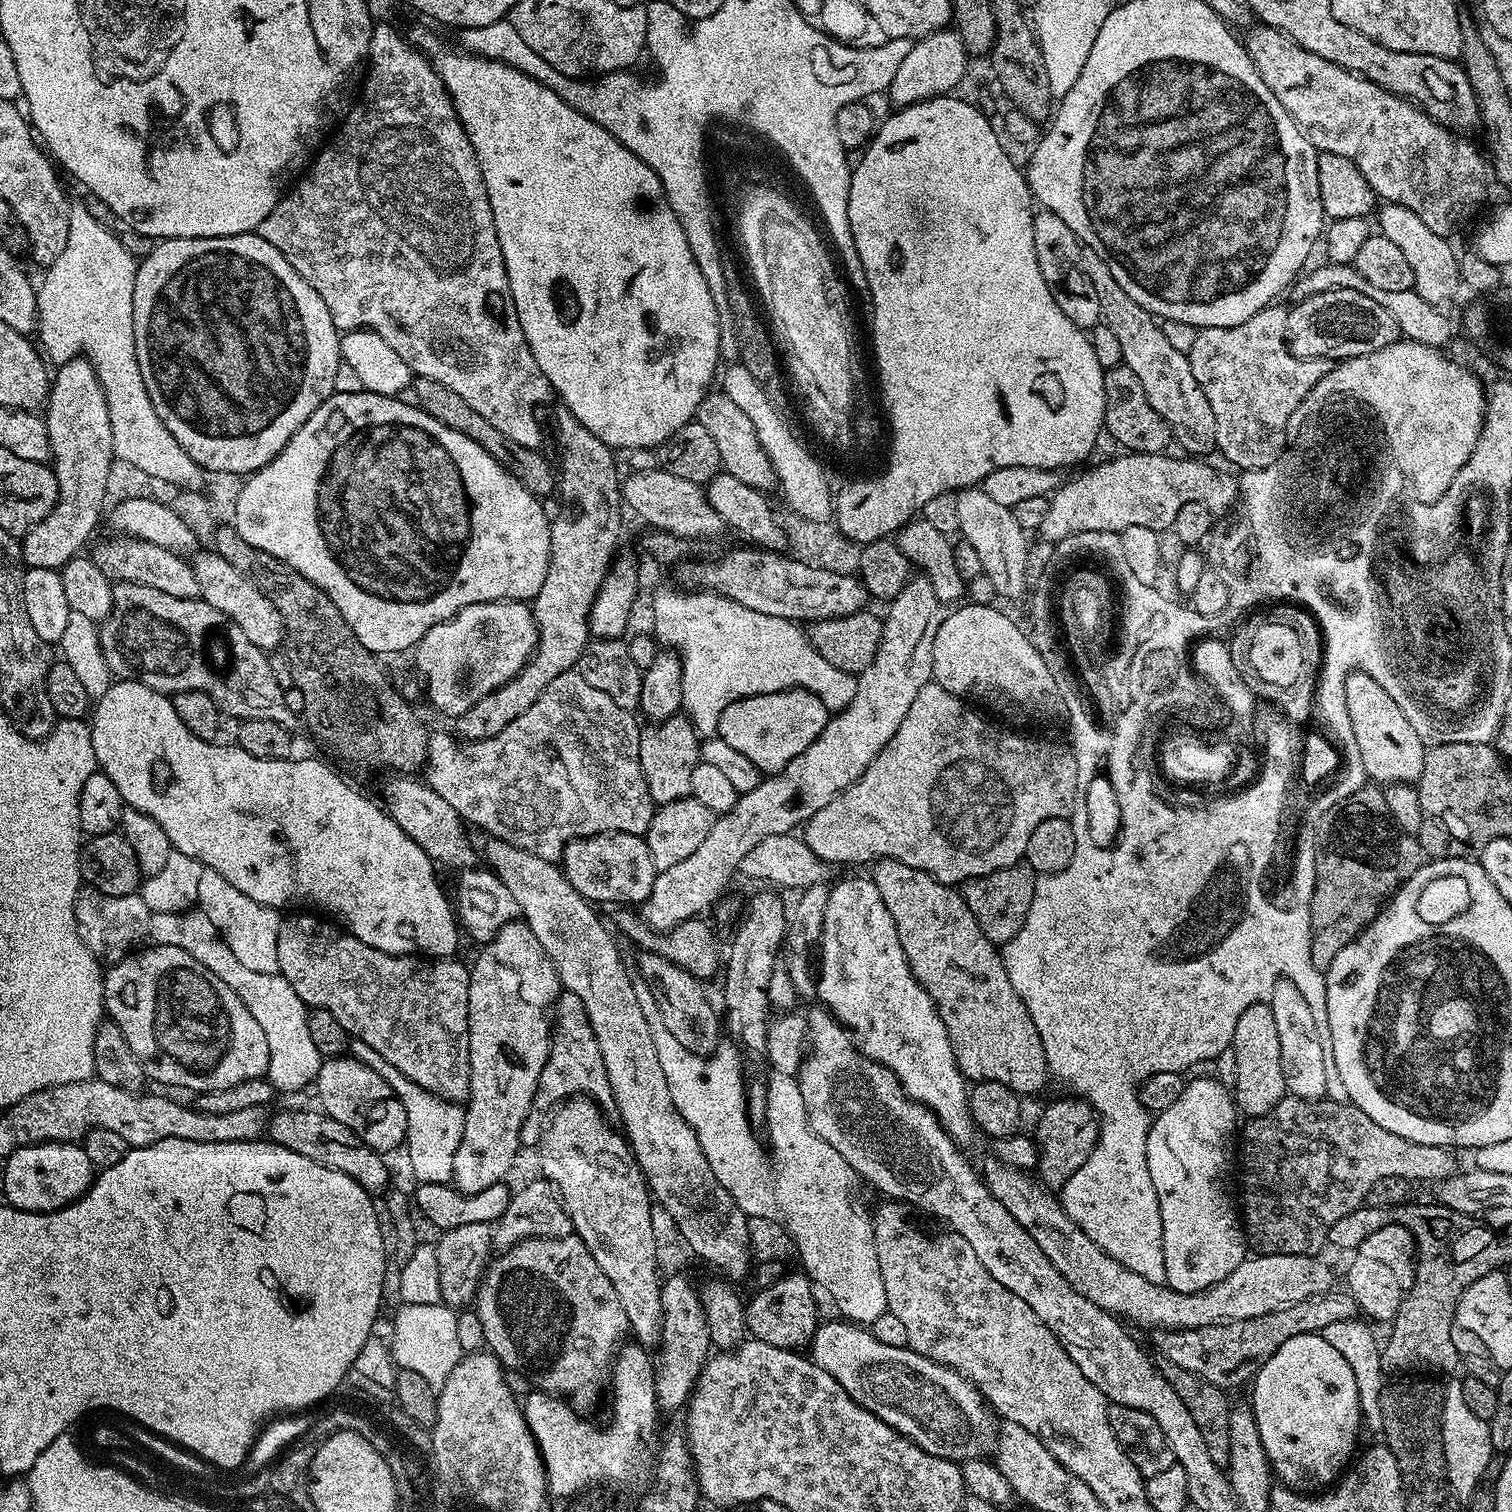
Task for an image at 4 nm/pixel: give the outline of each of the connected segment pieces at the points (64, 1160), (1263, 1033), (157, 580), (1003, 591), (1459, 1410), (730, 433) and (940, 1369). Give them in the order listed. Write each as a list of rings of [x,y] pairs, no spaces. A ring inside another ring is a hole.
[[[76,1142],[27,1144],[9,1154],[3,1164],[3,1199],[23,1212],[57,1212],[84,1195],[94,1179],[90,1158],[86,1158],[86,1150]]]
[[[1271,1003],[1246,1006],[1238,1026],[1234,1026],[1232,1039],[1234,1058],[1238,1066],[1234,1085],[1234,1103],[1245,1117],[1261,1116],[1274,1107],[1286,1094],[1282,1074],[1282,1045],[1278,1042],[1278,1029],[1274,1023]]]
[[[116,534],[111,538],[113,540],[98,545],[94,553],[98,570],[102,570],[108,580],[117,584],[134,582],[142,586],[154,586],[154,590],[162,590],[162,594],[174,594],[174,598],[194,600],[199,597],[198,578],[194,578],[191,563],[181,553],[154,546],[154,542],[140,540],[137,536]]]
[[[978,486],[962,488],[956,493],[958,502],[959,535],[978,554],[982,562],[982,574],[994,582],[997,597],[1016,600],[1024,591],[1030,588],[1030,581],[1026,574],[1026,558],[1028,557],[1029,537],[1022,526],[1014,522],[1012,509],[998,506]]]
[[[1454,1378],[1444,1388],[1444,1409],[1440,1425],[1444,1439],[1446,1470],[1448,1471],[1447,1487],[1450,1492],[1450,1487],[1452,1487],[1453,1494],[1460,1499],[1460,1502],[1466,1502],[1474,1494],[1474,1490],[1482,1478],[1482,1473],[1494,1458],[1494,1449],[1490,1442],[1489,1421],[1478,1418],[1478,1414],[1473,1414],[1466,1407],[1459,1379]]]
[[[722,390],[709,391],[708,395],[702,398],[694,417],[695,423],[706,426],[706,431],[710,438],[714,438],[714,446],[718,446],[718,454],[723,471],[734,474],[734,478],[739,478],[741,482],[746,482],[746,486],[754,486],[761,490],[775,489],[776,471],[762,446],[758,442],[758,434],[742,414],[742,409]]]
[[[840,1318],[835,1319],[829,1324],[821,1323],[817,1327],[816,1333],[812,1335],[810,1359],[818,1366],[822,1366],[826,1374],[834,1377],[838,1386],[842,1386],[842,1390],[846,1390],[846,1394],[850,1394],[850,1398],[854,1398],[858,1406],[870,1410],[870,1414],[886,1422],[886,1426],[898,1430],[898,1434],[902,1434],[931,1456],[963,1462],[968,1459],[987,1457],[993,1451],[993,1413],[980,1391],[965,1376],[958,1374],[953,1368],[942,1366],[912,1351],[909,1347],[886,1346],[878,1342],[878,1338],[874,1338],[867,1327],[845,1322]]]

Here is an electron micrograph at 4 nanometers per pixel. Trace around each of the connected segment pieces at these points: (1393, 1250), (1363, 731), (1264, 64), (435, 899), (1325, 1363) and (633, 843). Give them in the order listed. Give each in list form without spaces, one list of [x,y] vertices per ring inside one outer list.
[[[1387,1224],[1382,1230],[1367,1236],[1351,1256],[1347,1291],[1352,1293],[1361,1313],[1369,1321],[1392,1321],[1398,1314],[1406,1294],[1412,1289],[1416,1277],[1416,1245],[1411,1234],[1401,1224]]]
[[[1352,671],[1346,678],[1346,710],[1350,714],[1358,751],[1362,756],[1365,774],[1369,781],[1380,786],[1389,784],[1415,785],[1422,774],[1422,762],[1426,747],[1418,733],[1410,726],[1410,719],[1390,698],[1386,691],[1370,678],[1370,674]]]
[[[1257,23],[1255,27],[1249,30],[1246,39],[1250,58],[1262,82],[1270,86],[1270,94],[1286,106],[1296,125],[1304,129],[1305,136],[1316,149],[1350,158],[1350,162],[1362,170],[1362,178],[1370,182],[1381,201],[1414,210],[1414,214],[1439,236],[1451,237],[1451,232],[1458,231],[1479,210],[1488,192],[1488,180],[1490,184],[1490,164],[1485,153],[1480,153],[1467,140],[1467,135],[1442,127],[1418,104],[1387,92],[1357,72],[1347,72],[1342,66],[1334,66],[1334,62],[1326,62],[1326,58],[1318,58],[1318,54],[1310,54],[1310,50],[1298,46],[1298,42],[1291,40],[1285,32],[1268,24]]]
[[[116,680],[106,690],[106,694],[102,694],[95,701],[90,712],[90,727],[97,769],[104,772],[106,778],[114,782],[114,786],[118,786],[118,794],[122,794],[125,805],[154,818],[154,822],[158,822],[158,826],[166,830],[166,838],[170,838],[173,849],[197,859],[205,868],[216,870],[231,886],[242,891],[254,902],[277,910],[284,910],[287,904],[292,910],[315,910],[351,932],[354,938],[366,942],[366,946],[374,946],[374,950],[382,950],[386,954],[417,955],[421,958],[452,958],[457,955],[456,947],[460,944],[462,928],[449,893],[448,896],[444,893],[444,888],[436,877],[434,861],[425,854],[422,846],[418,846],[418,842],[408,837],[402,826],[398,826],[398,822],[388,817],[388,813],[377,801],[375,804],[374,801],[367,800],[358,789],[351,788],[330,765],[323,764],[320,760],[296,760],[297,758],[263,760],[246,754],[246,750],[242,750],[235,743],[220,744],[221,742],[198,738],[193,732],[186,730],[186,722],[182,722],[182,718],[174,714],[172,701],[165,693],[155,692],[150,686],[142,686],[133,680]]]
[[[1298,1334],[1298,1338],[1290,1338],[1290,1342],[1282,1342],[1282,1346],[1274,1350],[1272,1357],[1256,1371],[1251,1388],[1250,1407],[1275,1479],[1297,1490],[1324,1490],[1335,1485],[1349,1467],[1357,1451],[1356,1439],[1360,1436],[1362,1398],[1350,1362],[1346,1362],[1322,1334]]]
[[[621,832],[572,840],[564,847],[562,871],[578,894],[585,896],[589,902],[607,906],[643,905],[654,886],[657,873],[654,858],[650,858],[647,839]]]

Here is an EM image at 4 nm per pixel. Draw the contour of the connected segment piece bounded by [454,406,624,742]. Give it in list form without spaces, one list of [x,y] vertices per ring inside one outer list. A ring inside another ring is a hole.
[[[560,406],[557,407],[556,412],[558,436],[555,438],[555,443],[560,445],[558,484],[561,489],[564,487],[568,491],[570,499],[576,500],[580,510],[573,516],[564,514],[560,519],[551,521],[550,558],[546,570],[546,582],[542,582],[542,590],[536,592],[530,604],[538,632],[536,651],[532,653],[531,660],[515,678],[498,686],[498,690],[486,694],[486,698],[478,698],[478,702],[474,702],[474,706],[470,706],[466,714],[455,717],[454,724],[456,724],[457,732],[455,735],[464,742],[494,738],[494,734],[506,730],[506,726],[510,726],[510,722],[514,722],[518,714],[526,714],[526,710],[530,710],[530,706],[538,702],[538,698],[548,689],[550,682],[558,678],[558,674],[566,674],[575,669],[578,658],[582,658],[582,650],[588,645],[590,639],[588,615],[617,555],[616,547],[620,544],[620,527],[624,524],[624,516],[620,513],[622,492],[618,487],[618,476],[616,480],[618,465],[613,449],[609,448],[606,442],[602,442],[602,438],[590,434],[590,430],[586,430],[586,426],[582,426],[582,422],[574,418],[569,408]]]

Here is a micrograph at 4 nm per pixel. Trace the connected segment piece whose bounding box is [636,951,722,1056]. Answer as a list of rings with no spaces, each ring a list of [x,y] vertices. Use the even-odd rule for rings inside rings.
[[[643,951],[638,956],[636,964],[640,967],[639,979],[645,980],[650,986],[666,1030],[670,1030],[670,1034],[674,1034],[675,1040],[686,1050],[699,1056],[711,1056],[722,1043],[722,1016],[718,1008],[716,1013],[715,1006],[708,1001],[708,992],[704,989],[707,987],[670,958]]]

